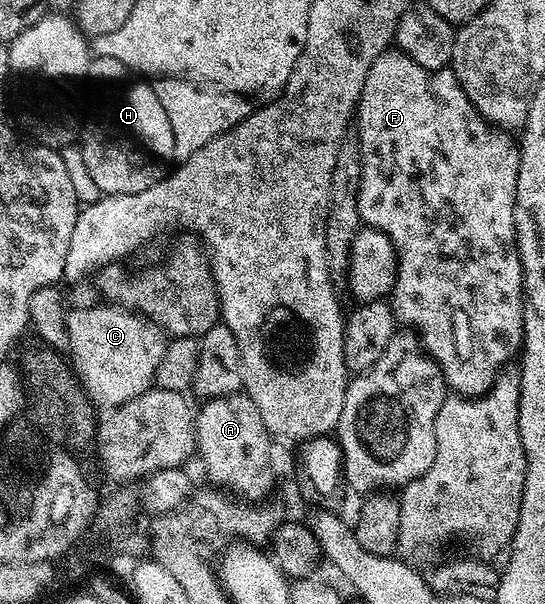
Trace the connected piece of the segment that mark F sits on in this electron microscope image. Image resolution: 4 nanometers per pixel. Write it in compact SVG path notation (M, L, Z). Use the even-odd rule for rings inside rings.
M389 50L383 52L378 58L374 58L374 66L370 66L370 74L366 74L366 82L362 86L362 94L360 102L356 106L354 113L354 132L360 138L360 153L362 154L362 182L358 190L358 210L360 211L360 219L369 228L377 228L382 234L386 234L386 238L390 238L390 242L396 251L396 281L390 293L390 303L392 306L392 314L395 317L397 325L403 326L405 329L411 330L418 337L421 348L427 352L433 362L440 368L440 374L444 378L445 385L457 396L485 396L491 389L492 383L496 381L505 366L511 365L513 361L521 355L524 346L524 271L522 270L522 262L520 255L516 249L516 191L518 190L518 174L520 173L520 145L511 136L509 131L501 130L488 123L483 116L477 114L470 102L470 98L466 94L466 90L462 90L462 86L458 82L456 73L448 68L440 68L436 72L431 72L428 68L418 66L418 62L414 62L408 57L405 52L399 50Z

